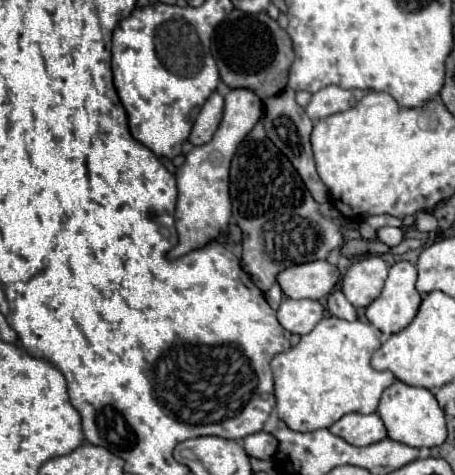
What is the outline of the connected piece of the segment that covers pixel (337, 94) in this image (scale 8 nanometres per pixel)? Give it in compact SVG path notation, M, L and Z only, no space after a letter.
M326 86L316 94L312 94L312 100L304 110L308 110L308 116L312 120L320 120L348 108L350 108L350 90L340 86Z

